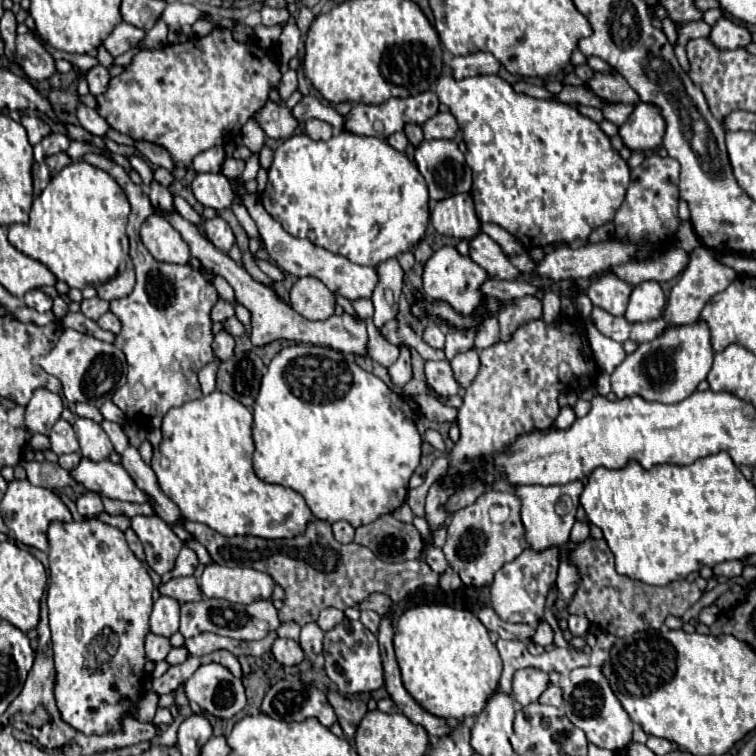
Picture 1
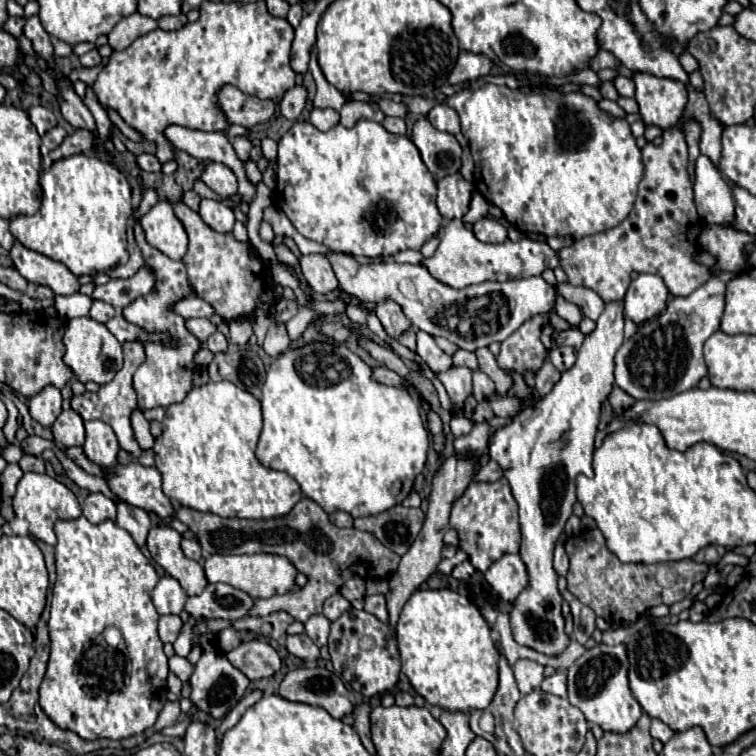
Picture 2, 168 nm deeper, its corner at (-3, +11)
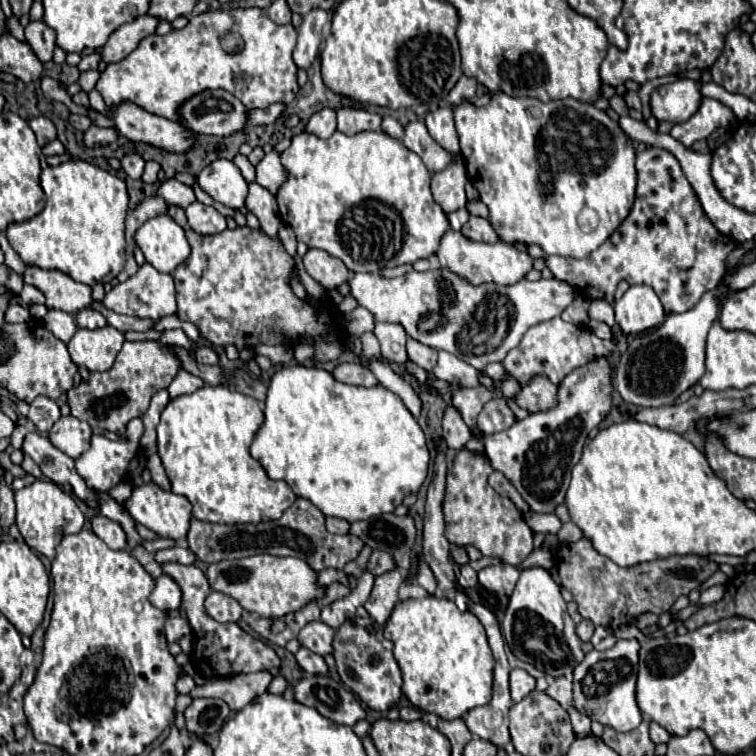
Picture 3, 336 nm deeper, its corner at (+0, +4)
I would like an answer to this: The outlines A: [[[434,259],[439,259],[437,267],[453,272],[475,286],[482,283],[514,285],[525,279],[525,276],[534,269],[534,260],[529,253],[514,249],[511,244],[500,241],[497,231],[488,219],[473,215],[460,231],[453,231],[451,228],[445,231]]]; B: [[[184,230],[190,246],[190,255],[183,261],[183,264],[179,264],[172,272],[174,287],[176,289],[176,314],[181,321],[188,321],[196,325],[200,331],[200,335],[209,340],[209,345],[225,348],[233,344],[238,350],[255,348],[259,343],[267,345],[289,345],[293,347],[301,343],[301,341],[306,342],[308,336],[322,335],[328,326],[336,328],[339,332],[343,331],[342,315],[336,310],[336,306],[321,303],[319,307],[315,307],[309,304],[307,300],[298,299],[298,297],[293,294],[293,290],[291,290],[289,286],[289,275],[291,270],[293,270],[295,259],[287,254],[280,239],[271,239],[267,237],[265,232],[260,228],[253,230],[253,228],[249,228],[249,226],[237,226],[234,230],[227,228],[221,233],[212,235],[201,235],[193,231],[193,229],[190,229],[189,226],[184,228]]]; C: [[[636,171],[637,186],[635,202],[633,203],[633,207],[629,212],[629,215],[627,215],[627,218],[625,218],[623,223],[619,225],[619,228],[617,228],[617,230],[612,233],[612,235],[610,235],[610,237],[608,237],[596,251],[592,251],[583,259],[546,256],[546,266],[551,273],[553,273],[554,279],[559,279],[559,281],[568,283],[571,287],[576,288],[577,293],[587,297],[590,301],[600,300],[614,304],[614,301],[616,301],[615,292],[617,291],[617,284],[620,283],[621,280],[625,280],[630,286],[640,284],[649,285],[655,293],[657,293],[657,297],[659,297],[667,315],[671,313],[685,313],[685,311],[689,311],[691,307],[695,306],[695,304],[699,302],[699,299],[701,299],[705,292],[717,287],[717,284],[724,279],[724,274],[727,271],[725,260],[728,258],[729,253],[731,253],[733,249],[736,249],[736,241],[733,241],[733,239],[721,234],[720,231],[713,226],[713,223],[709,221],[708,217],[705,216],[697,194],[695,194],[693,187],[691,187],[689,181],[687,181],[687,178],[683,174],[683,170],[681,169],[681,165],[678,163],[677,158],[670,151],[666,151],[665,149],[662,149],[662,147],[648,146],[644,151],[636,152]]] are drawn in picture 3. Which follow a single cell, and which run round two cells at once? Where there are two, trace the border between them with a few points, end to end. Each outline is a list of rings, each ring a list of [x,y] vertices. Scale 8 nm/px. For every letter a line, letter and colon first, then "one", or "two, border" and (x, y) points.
A: two, border (460, 230), (462, 234), (477, 241), (489, 243), (499, 241)
B: one
C: one

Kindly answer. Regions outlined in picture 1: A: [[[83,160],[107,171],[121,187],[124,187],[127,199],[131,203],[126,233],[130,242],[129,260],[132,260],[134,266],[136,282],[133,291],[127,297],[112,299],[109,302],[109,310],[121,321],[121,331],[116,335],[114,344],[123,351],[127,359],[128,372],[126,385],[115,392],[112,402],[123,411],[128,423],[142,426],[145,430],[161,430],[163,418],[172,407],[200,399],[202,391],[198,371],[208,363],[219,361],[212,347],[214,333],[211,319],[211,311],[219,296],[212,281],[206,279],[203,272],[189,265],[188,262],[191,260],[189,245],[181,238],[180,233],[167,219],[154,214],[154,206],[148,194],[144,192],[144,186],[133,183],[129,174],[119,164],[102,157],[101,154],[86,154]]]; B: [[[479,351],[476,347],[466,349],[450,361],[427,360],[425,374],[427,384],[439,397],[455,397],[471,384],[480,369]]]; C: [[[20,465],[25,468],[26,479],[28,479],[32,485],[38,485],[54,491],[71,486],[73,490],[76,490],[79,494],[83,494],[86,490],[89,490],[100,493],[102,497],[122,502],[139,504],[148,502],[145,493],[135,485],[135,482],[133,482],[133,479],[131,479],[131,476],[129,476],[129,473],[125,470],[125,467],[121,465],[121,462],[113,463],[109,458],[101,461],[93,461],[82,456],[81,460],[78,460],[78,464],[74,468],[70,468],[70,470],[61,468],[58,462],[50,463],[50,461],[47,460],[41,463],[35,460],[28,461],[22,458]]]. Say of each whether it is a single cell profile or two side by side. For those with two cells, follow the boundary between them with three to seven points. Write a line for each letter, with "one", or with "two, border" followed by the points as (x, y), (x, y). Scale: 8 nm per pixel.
A: two, border (153, 214), (140, 225), (138, 230), (140, 242), (157, 260), (179, 264), (187, 262)
B: two, border (450, 362), (452, 373), (462, 389)
C: two, border (68, 470), (68, 475), (85, 490)

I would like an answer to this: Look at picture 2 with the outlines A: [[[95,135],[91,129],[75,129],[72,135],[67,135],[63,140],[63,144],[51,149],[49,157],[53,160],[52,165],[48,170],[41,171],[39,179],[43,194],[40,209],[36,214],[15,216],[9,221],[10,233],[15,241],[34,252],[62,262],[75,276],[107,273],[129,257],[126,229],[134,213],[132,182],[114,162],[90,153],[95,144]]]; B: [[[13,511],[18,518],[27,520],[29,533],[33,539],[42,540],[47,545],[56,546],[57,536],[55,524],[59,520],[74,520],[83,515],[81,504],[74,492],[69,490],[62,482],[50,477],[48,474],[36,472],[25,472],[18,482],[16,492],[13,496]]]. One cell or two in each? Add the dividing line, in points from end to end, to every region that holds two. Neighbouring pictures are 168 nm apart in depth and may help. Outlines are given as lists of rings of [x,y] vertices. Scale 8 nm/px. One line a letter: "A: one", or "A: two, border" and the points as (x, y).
A: two, border (89, 153), (73, 153), (53, 161)
B: one

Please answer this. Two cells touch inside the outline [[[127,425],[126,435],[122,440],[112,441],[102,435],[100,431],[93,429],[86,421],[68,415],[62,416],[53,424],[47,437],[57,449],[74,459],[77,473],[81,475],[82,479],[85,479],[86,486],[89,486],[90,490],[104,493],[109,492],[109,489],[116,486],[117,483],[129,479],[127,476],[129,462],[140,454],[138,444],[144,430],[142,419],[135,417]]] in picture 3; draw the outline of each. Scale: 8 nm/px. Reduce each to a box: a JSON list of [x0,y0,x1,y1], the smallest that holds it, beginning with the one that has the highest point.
[[47,415,93,460],[74,417,144,493]]

